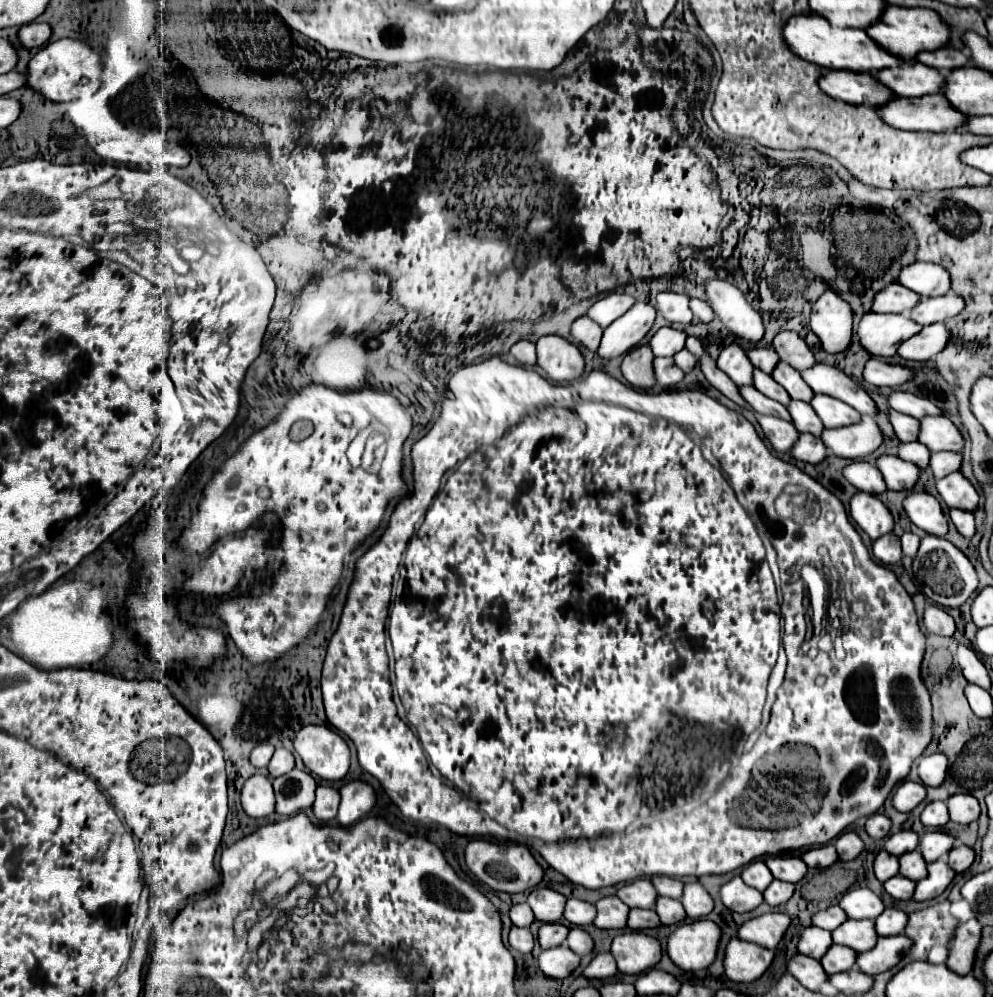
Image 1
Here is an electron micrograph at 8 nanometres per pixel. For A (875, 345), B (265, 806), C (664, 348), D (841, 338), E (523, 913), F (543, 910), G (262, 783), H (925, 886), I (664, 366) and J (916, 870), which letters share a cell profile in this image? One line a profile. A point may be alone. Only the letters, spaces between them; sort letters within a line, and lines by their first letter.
A
B G
C
D
E
F
H
I
J

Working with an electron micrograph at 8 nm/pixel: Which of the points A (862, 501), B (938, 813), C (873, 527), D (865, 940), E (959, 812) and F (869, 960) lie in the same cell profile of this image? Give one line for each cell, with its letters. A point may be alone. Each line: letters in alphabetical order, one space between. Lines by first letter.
A C
B
D
E
F

